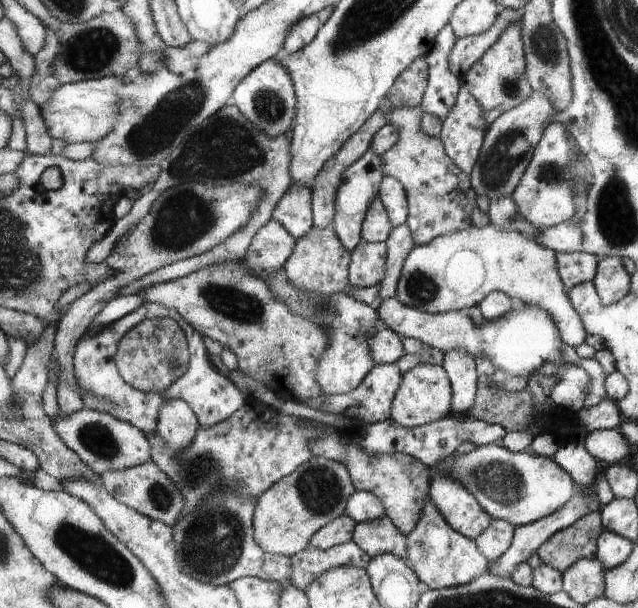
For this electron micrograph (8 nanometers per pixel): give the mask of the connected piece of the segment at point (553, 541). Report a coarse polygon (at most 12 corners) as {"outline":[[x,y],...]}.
{"outline":[[593,511],[539,548],[547,566],[565,574],[598,557],[601,512]]}

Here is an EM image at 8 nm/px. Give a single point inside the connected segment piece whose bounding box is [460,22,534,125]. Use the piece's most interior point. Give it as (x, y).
(499, 82)

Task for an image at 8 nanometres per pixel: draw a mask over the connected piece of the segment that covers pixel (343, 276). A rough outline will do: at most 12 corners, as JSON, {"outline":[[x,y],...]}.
{"outline":[[332,227],[296,240],[284,266],[299,292],[348,290],[352,253]]}

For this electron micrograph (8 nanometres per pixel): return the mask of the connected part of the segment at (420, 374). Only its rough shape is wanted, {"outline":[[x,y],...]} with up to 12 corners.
{"outline":[[443,365],[404,374],[392,419],[417,428],[452,413]]}

